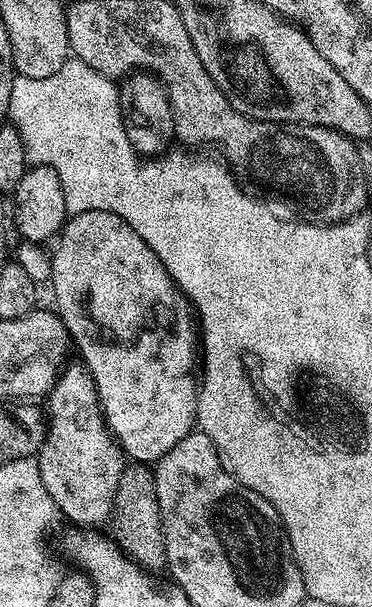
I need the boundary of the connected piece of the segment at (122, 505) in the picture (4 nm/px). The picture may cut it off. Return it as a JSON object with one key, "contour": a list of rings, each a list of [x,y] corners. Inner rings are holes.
{"contour":[[[125,465],[122,476],[118,480],[118,492],[114,492],[111,526],[110,537],[128,562],[135,564],[144,572],[163,571],[167,567],[164,533],[158,512],[156,475],[145,465]]]}

